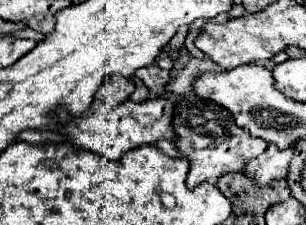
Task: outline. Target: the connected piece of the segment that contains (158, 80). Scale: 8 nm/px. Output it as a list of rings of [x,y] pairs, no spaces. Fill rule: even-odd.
[[[157,64],[139,68],[135,72],[135,76],[145,82],[145,86],[151,90],[153,96],[161,96],[163,90],[165,90],[165,84],[169,82],[169,72],[167,70],[161,70]]]

